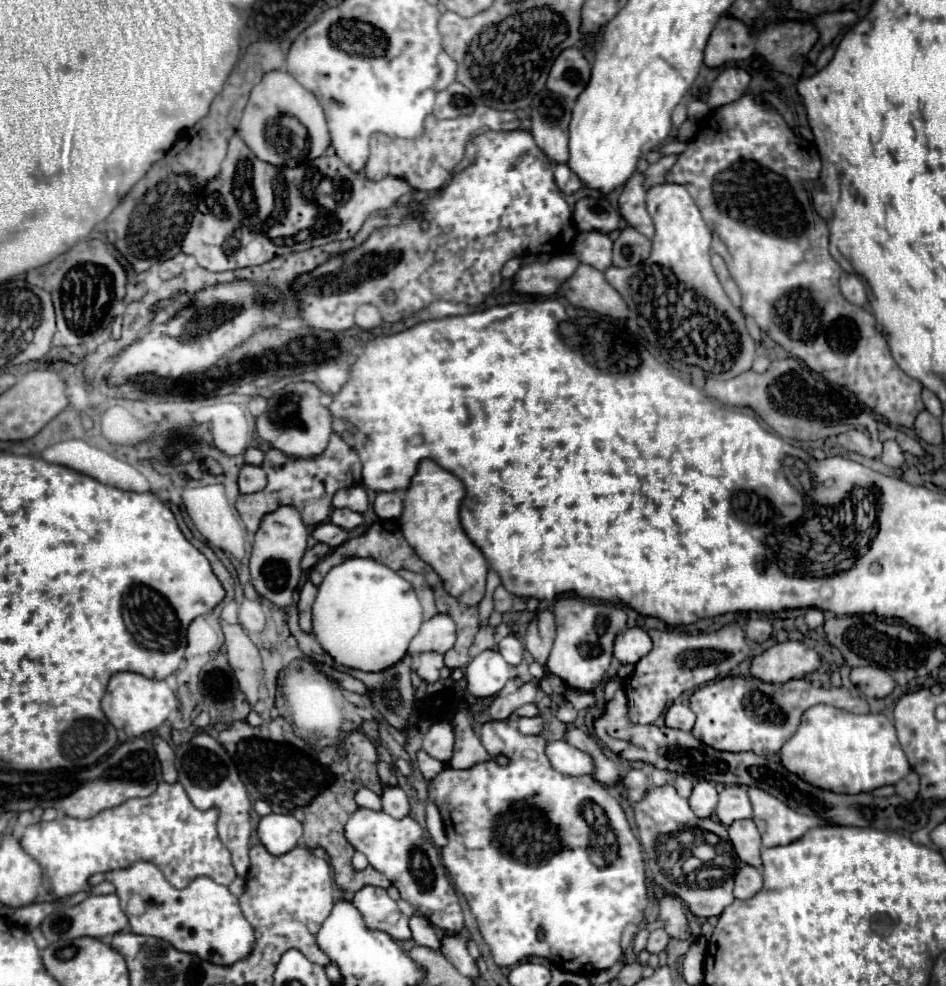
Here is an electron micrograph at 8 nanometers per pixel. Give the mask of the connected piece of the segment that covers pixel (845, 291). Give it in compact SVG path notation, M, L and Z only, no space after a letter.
M843 272L839 284L841 284L841 294L843 294L851 304L865 306L867 294L865 294L865 286L863 286L863 282L859 280L857 274L847 274L847 272Z

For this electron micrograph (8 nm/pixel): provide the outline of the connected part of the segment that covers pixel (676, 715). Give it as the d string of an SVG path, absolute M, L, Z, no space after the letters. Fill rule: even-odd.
M675 702L667 714L665 714L665 724L669 728L677 728L677 730L691 730L695 726L695 714L691 712L691 708L683 702Z

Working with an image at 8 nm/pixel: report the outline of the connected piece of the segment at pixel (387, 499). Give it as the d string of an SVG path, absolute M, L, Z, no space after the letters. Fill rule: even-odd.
M381 492L377 494L373 508L381 520L397 520L403 512L403 500L395 492Z

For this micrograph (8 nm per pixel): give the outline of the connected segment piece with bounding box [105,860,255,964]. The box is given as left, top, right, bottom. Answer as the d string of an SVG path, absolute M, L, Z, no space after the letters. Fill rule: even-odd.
M139 860L127 868L109 872L105 878L115 884L121 908L135 934L167 940L181 952L197 954L215 964L233 964L253 948L253 928L243 916L239 900L227 886L217 884L207 876L195 878L187 888L177 890L163 878L155 864Z

